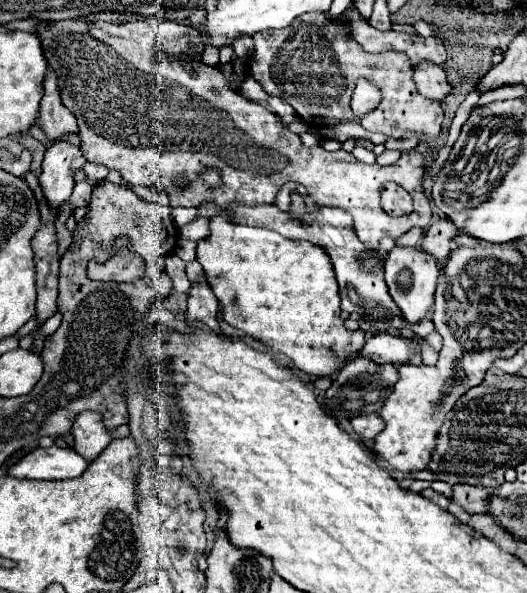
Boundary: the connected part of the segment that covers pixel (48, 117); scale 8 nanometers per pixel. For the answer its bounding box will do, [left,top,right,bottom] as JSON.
[38,72,78,142]

